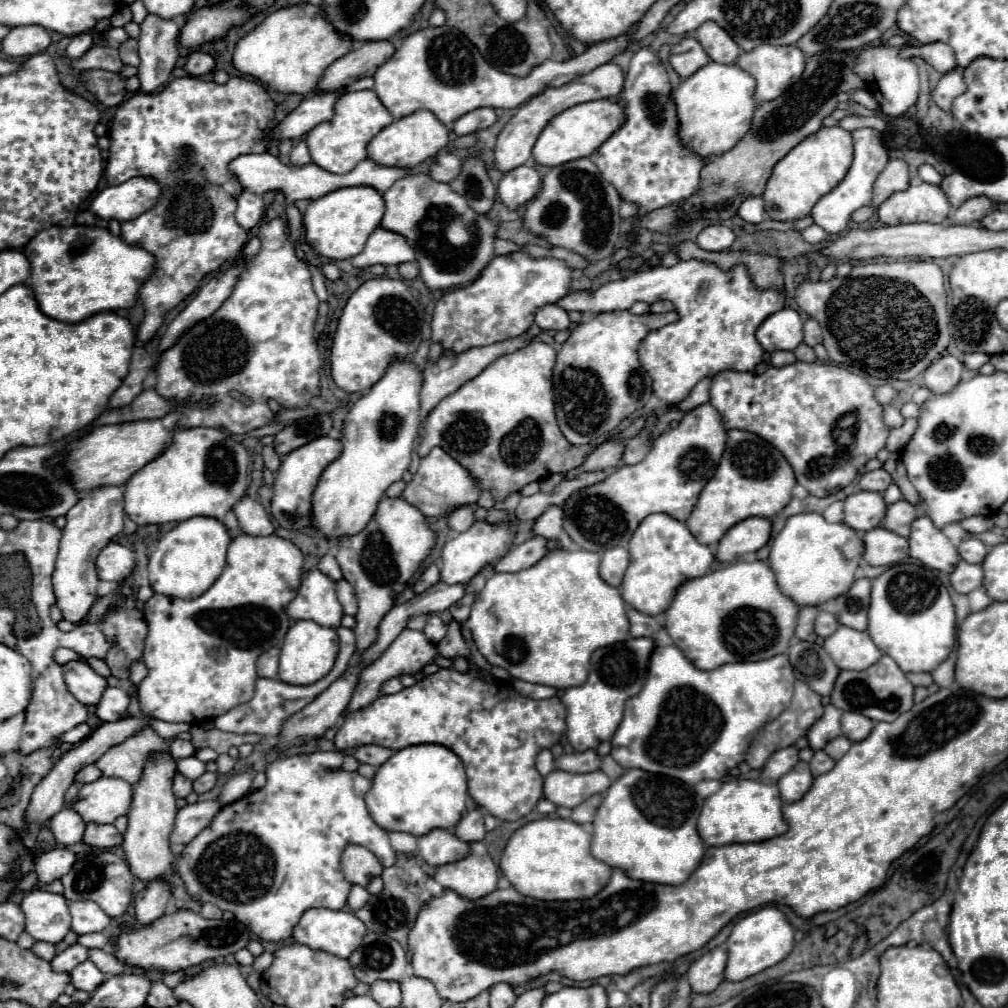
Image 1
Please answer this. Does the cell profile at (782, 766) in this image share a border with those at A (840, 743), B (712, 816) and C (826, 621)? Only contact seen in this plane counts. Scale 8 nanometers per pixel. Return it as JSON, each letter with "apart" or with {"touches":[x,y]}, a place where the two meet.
{"A":"apart","B":{"touches":[766,780]},"C":"apart"}

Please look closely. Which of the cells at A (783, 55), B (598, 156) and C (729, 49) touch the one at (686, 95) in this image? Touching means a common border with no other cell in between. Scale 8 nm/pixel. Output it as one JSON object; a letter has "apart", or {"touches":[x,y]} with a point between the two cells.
{"A":{"touches":[753,80]},"B":{"touches":[677,129]},"C":{"touches":[721,63]}}

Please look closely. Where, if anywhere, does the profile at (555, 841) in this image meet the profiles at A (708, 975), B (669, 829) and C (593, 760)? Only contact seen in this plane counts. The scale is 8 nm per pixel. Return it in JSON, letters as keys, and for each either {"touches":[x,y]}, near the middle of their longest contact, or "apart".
{"A":"apart","B":{"touches":[593,855]},"C":"apart"}

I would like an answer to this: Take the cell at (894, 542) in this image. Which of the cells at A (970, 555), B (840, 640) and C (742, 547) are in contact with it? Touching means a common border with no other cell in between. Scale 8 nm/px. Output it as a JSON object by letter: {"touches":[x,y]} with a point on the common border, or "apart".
{"A":"apart","B":"apart","C":"apart"}

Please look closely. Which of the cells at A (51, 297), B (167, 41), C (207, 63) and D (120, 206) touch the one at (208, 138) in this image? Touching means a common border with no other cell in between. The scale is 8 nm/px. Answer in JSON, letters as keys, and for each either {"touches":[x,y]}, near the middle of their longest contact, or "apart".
{"A":{"touches":[146,251]},"B":{"touches":[156,90]},"C":{"touches":[192,75]},"D":{"touches":[156,200]}}

